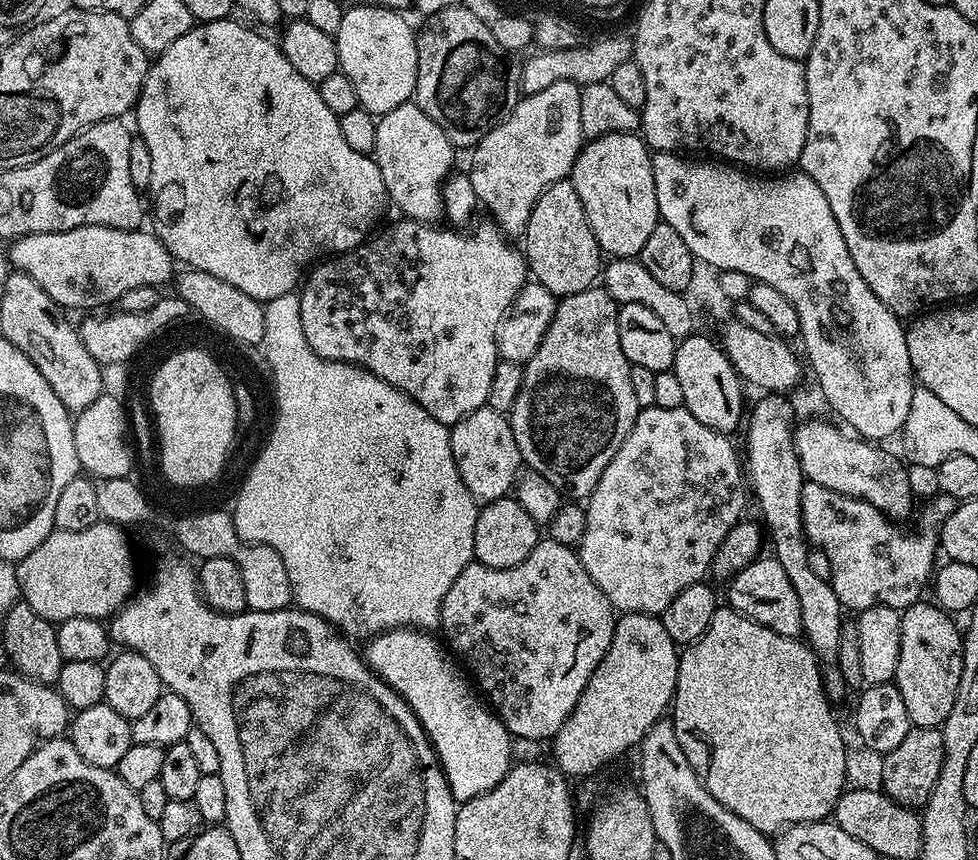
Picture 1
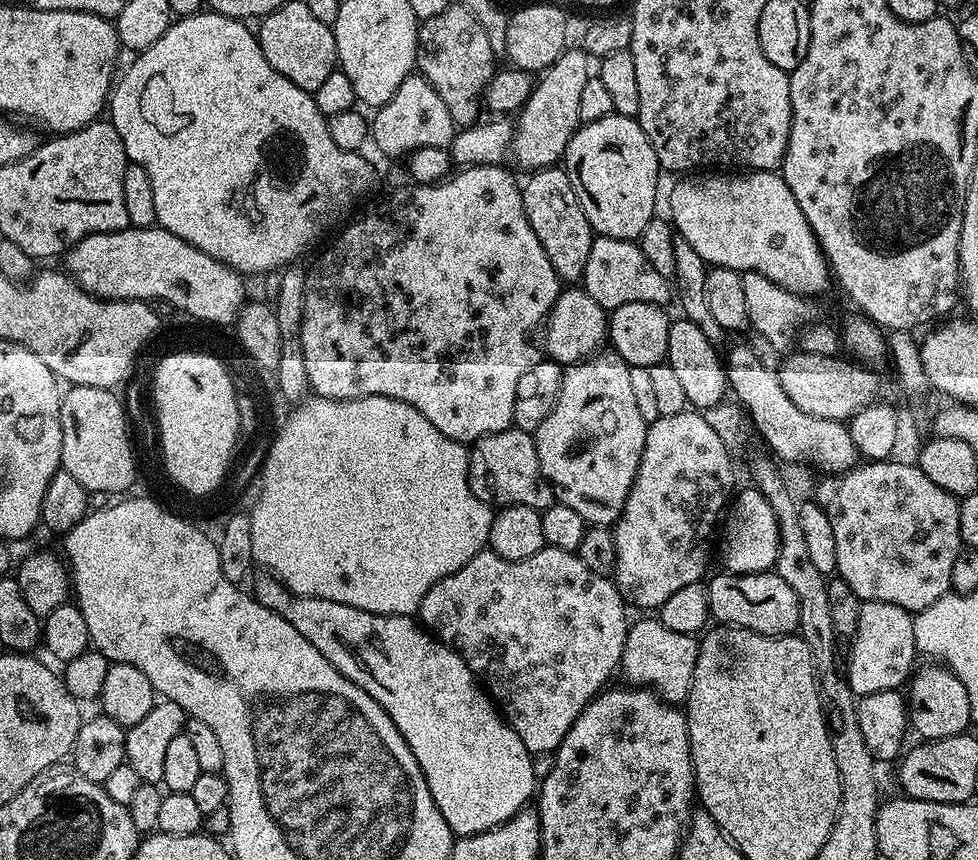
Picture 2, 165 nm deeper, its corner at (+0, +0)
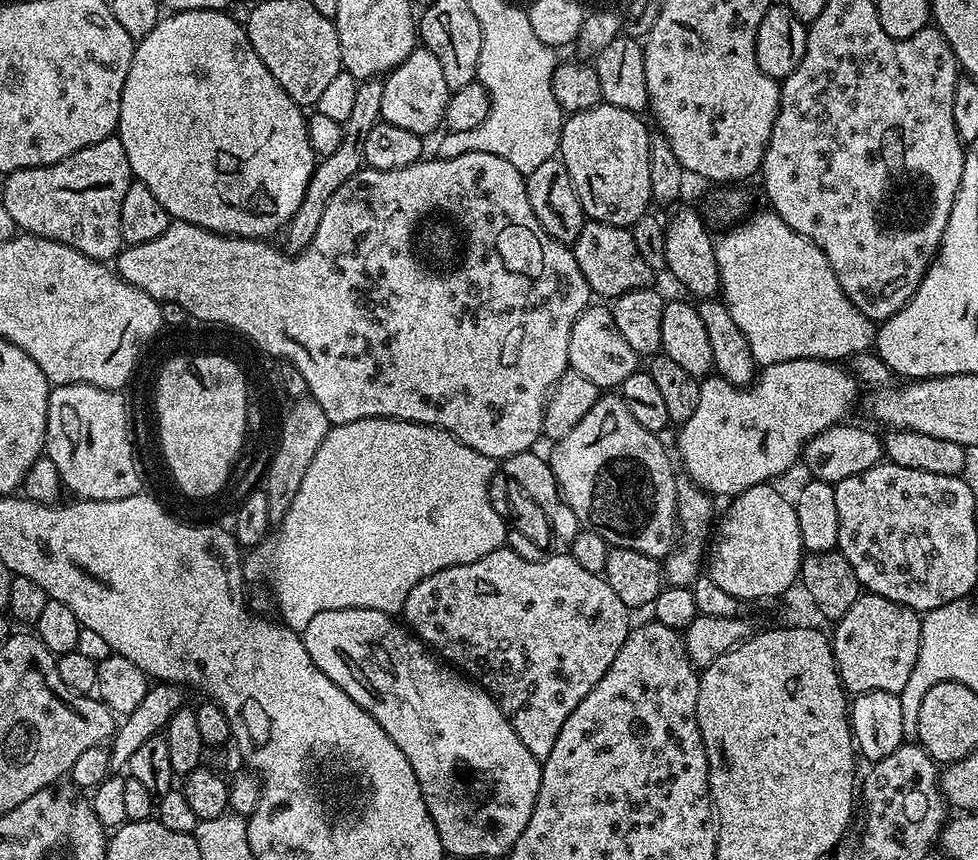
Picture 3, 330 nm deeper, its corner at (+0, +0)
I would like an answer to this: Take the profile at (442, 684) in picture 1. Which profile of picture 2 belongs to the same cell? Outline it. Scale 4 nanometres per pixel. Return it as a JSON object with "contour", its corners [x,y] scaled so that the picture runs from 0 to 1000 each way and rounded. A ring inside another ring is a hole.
{"contour":[[[266,667],[266,671],[262,674],[260,692],[262,699],[268,705],[272,705],[276,709],[280,709],[280,714],[292,719],[292,723],[297,723],[297,728],[301,728],[301,733],[305,733],[305,737],[309,737],[309,742],[313,742],[313,747],[317,747],[317,751],[324,753],[325,760],[329,760],[329,765],[333,765],[333,770],[337,770],[337,774],[342,774],[342,779],[346,779],[351,786],[358,788],[358,793],[362,793],[362,798],[374,802],[374,807],[378,807],[378,812],[382,812],[382,816],[387,816],[387,821],[391,821],[391,826],[395,826],[395,830],[399,830],[403,844],[407,844],[411,858],[415,858],[415,867],[419,867],[419,872],[436,905],[436,914],[440,914],[444,937],[448,937],[452,951],[456,951],[463,973],[484,972],[490,967],[507,963],[510,958],[516,958],[521,950],[532,945],[532,941],[541,934],[540,929],[543,926],[545,929],[550,916],[550,898],[548,902],[548,893],[544,890],[545,876],[540,873],[540,870],[534,863],[534,858],[530,858],[530,853],[519,843],[519,838],[509,827],[503,810],[499,808],[491,792],[488,791],[487,785],[481,779],[481,774],[476,774],[476,770],[463,753],[459,753],[451,744],[447,744],[441,734],[430,729],[422,717],[392,716],[374,709],[366,709],[362,705],[354,705],[350,700],[337,700],[333,695],[303,693],[277,667]]]}

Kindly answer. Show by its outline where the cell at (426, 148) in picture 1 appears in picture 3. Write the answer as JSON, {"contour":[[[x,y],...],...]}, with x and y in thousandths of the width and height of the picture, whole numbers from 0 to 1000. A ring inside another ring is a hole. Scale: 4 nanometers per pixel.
{"contour":[[[426,53],[409,76],[392,90],[392,94],[389,129],[392,143],[411,147],[411,151],[419,151],[435,160],[441,159],[441,153],[453,145],[460,105],[452,87],[452,76],[438,56]]]}

